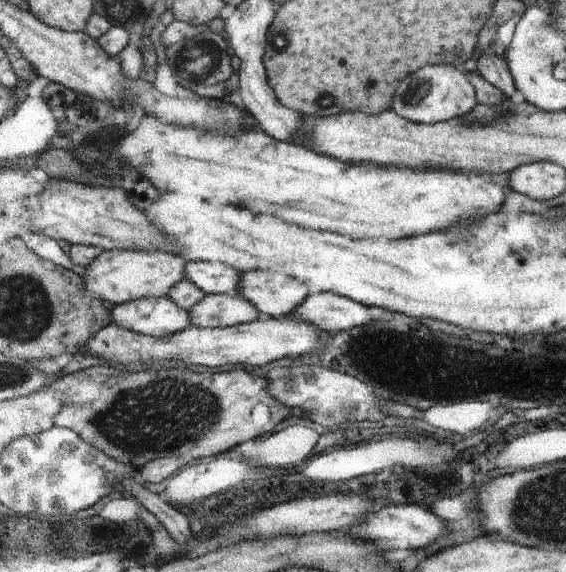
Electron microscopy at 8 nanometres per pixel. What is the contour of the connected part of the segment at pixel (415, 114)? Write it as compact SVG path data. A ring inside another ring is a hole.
M431 65L423 71L415 71L399 83L392 110L415 123L434 124L451 118L467 116L477 103L477 91L470 81L456 67Z

